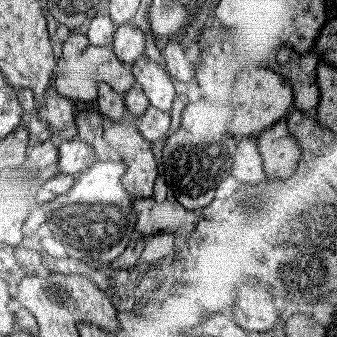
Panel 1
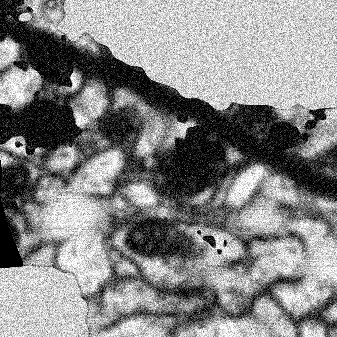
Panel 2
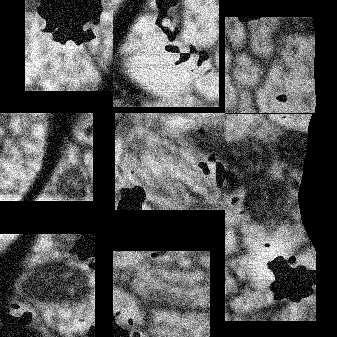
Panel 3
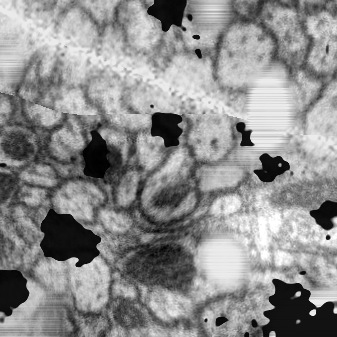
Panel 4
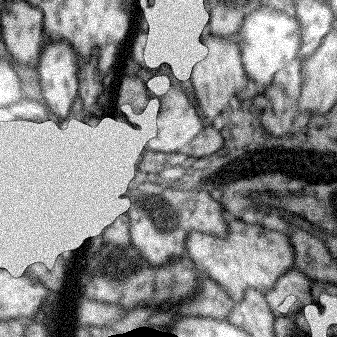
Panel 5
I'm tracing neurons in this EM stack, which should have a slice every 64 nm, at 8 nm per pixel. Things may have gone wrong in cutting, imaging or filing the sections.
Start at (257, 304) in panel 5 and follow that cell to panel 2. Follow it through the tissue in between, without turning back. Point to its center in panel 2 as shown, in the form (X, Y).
(265, 308)

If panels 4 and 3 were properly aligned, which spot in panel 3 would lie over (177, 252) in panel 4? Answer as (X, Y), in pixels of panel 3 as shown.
(80, 272)

